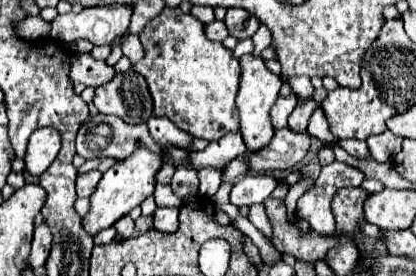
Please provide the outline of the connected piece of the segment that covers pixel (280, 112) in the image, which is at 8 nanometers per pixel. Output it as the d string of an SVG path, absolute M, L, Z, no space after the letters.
M293 94L287 98L277 98L277 102L273 104L273 110L271 110L271 122L275 124L275 128L287 126L287 118L295 106L297 106L297 96L293 96Z

